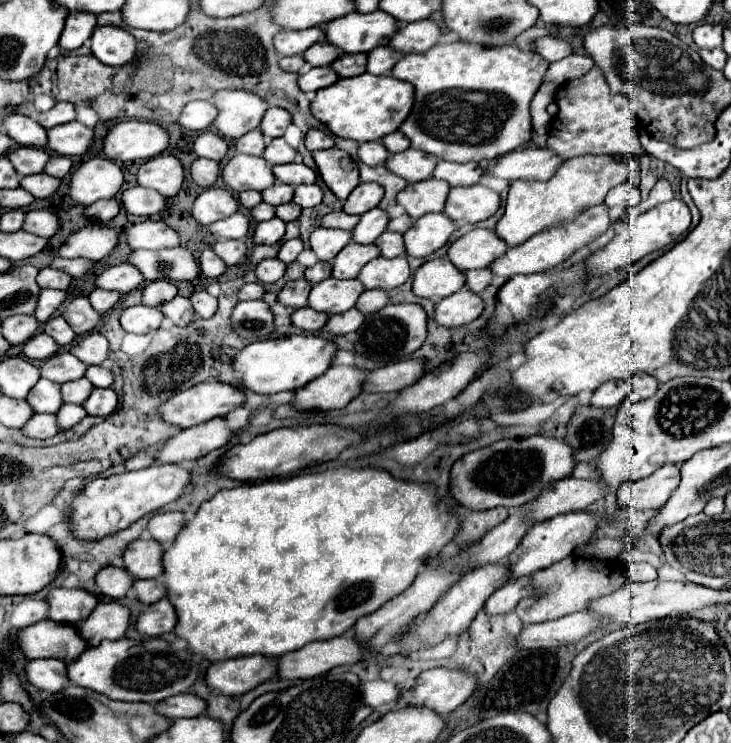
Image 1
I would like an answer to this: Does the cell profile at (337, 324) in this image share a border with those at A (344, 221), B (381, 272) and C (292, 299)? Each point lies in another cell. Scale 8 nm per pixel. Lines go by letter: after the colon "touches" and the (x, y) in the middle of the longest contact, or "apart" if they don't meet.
A: apart
B: apart
C: apart

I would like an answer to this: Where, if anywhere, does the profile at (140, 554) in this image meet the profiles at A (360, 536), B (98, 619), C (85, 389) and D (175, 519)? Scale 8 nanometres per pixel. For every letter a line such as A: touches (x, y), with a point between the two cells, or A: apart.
A: touches (162, 563)
B: apart
C: apart
D: touches (156, 540)

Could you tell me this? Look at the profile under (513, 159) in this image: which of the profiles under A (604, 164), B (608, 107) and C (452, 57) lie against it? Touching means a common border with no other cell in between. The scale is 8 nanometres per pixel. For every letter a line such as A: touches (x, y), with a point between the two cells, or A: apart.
A: touches (540, 179)
B: touches (555, 153)
C: touches (509, 151)

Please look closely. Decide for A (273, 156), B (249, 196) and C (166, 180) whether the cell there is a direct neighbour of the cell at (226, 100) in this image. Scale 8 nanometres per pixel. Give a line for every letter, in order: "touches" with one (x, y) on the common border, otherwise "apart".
A: apart
B: apart
C: apart

